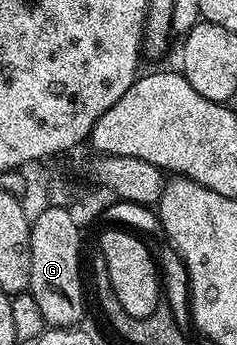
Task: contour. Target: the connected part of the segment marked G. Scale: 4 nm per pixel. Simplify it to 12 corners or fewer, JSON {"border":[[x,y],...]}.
{"border":[[68,208],[31,221],[28,291],[45,325],[84,316],[80,234]]}

